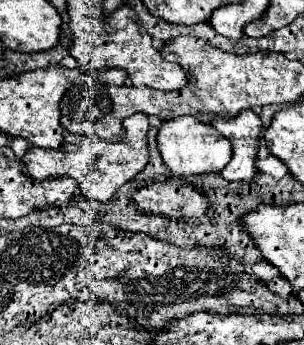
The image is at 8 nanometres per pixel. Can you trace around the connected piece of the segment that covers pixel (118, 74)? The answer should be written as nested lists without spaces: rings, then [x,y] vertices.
[[[112,68],[112,70],[100,70],[96,72],[98,82],[102,84],[112,84],[112,86],[122,86],[126,80],[126,72],[120,68]]]

